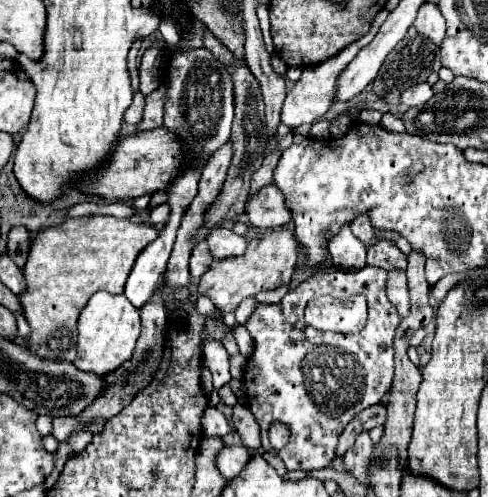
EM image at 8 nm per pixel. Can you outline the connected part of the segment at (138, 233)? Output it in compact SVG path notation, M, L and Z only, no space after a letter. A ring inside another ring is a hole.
M113 217L65 221L39 231L31 241L23 269L27 287L19 293L23 315L31 327L29 351L41 359L71 361L75 349L73 335L81 309L97 291L121 295L133 261L153 237L157 237L157 231L151 225L115 221ZM63 331L69 331L69 339L63 337Z

